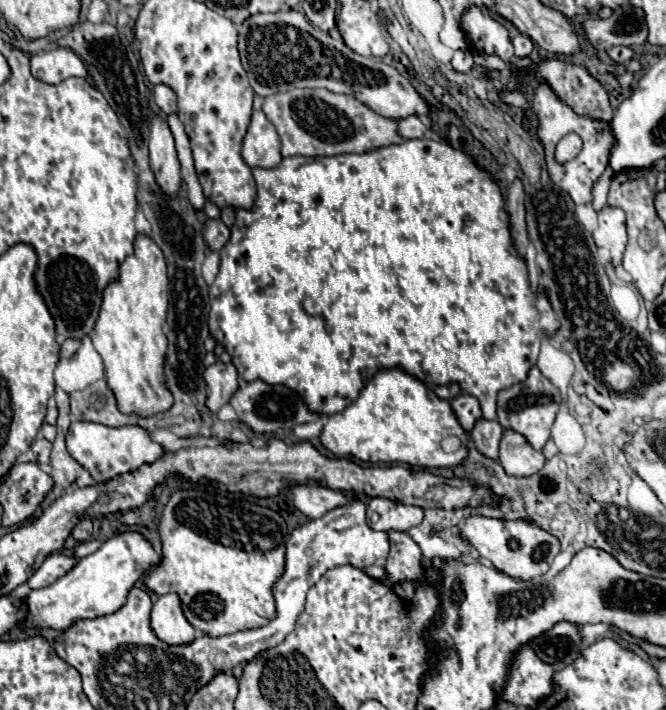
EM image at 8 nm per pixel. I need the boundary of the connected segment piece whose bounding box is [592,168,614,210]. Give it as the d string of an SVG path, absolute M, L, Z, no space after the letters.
M608 168L608 170L600 176L600 180L596 182L596 188L592 190L592 192L594 192L594 208L596 208L596 210L600 210L600 208L606 206L606 198L608 198L608 190L610 190L612 176L614 176L614 172L612 172L612 168Z

